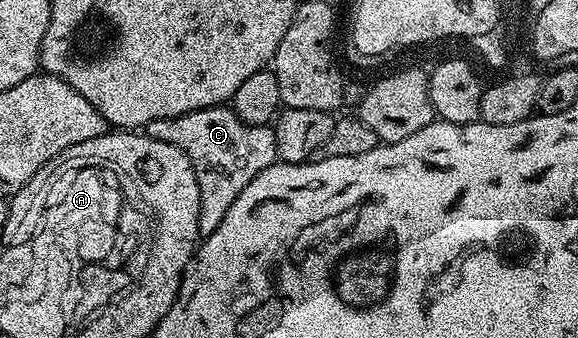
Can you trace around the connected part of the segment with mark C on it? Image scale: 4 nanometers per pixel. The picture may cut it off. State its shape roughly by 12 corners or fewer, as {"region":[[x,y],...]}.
{"region":[[230,105],[157,119],[200,185],[198,234],[216,233],[256,173],[279,162],[273,126]]}

